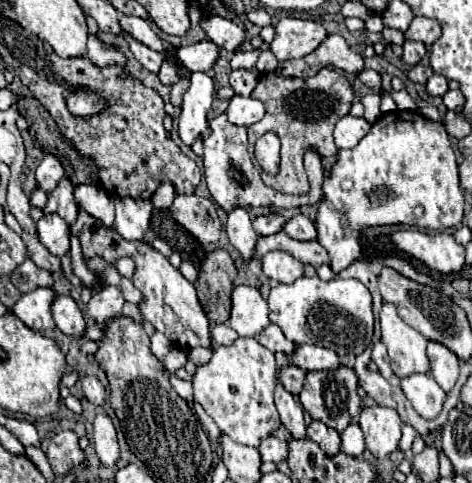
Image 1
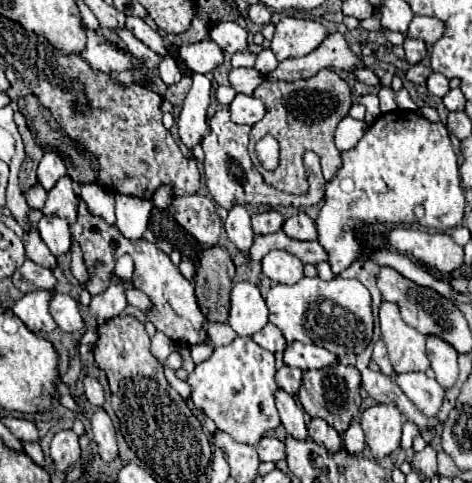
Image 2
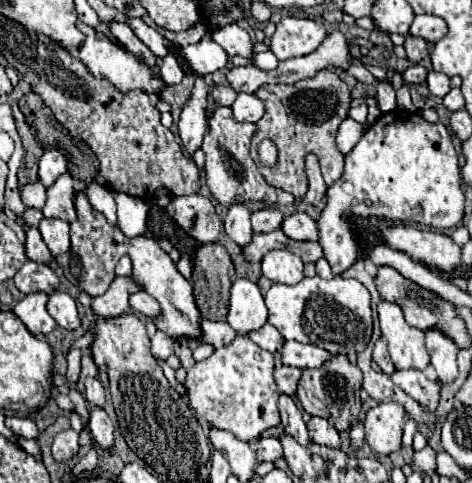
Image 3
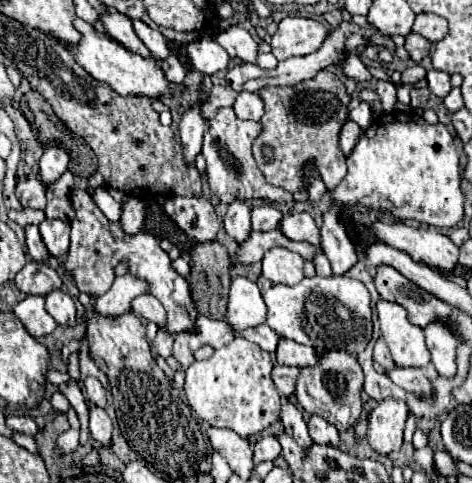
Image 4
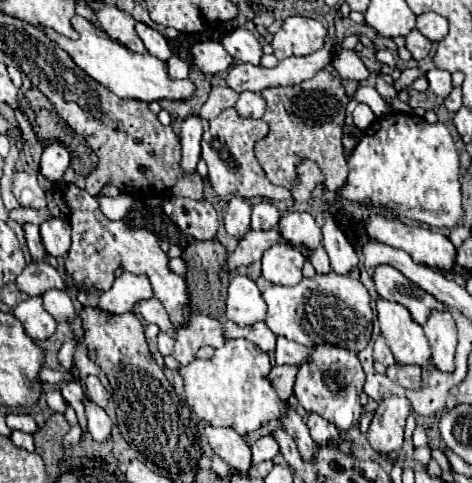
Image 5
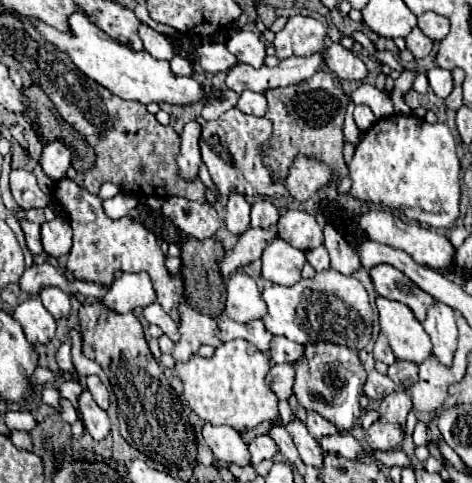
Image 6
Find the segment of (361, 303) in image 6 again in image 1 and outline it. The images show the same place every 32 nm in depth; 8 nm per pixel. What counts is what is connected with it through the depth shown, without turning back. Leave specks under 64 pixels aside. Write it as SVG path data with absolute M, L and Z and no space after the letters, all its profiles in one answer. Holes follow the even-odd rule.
M302 276L294 284L276 284L268 296L268 308L272 324L280 326L290 342L324 346L334 350L338 356L358 356L372 340L372 296L358 280L344 280L336 276L330 282L324 282L318 276Z

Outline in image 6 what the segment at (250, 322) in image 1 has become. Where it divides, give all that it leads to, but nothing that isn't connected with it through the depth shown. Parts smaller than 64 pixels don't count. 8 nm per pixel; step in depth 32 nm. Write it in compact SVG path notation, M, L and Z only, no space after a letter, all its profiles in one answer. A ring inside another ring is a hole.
M236 272L230 276L226 286L226 310L224 314L236 322L248 322L254 318L262 318L266 312L266 304L260 298L260 290L244 272Z

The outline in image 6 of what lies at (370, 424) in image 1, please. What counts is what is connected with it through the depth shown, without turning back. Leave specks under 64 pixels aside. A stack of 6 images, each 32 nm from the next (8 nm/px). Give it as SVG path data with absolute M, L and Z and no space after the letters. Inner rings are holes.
M408 388L384 396L378 410L381 415L380 420L366 430L368 446L372 450L398 448L402 442L401 428L406 423L410 409L412 409L412 396Z

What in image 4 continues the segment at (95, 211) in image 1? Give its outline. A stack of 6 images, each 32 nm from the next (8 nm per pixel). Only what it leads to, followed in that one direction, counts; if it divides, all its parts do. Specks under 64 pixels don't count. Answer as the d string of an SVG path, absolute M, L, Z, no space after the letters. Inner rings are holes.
M98 188L94 194L92 194L92 198L96 200L96 204L98 204L98 208L102 210L102 214L110 220L110 222L118 222L120 220L120 214L122 214L122 202L118 202L118 200L114 200L104 188Z

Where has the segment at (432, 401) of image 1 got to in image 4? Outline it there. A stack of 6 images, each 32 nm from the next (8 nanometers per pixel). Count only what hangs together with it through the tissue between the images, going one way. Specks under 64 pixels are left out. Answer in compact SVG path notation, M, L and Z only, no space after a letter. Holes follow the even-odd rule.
M394 366L388 372L388 378L394 384L402 386L406 392L414 392L414 394L426 394L432 388L428 378L424 376L422 368L400 368L400 366Z

